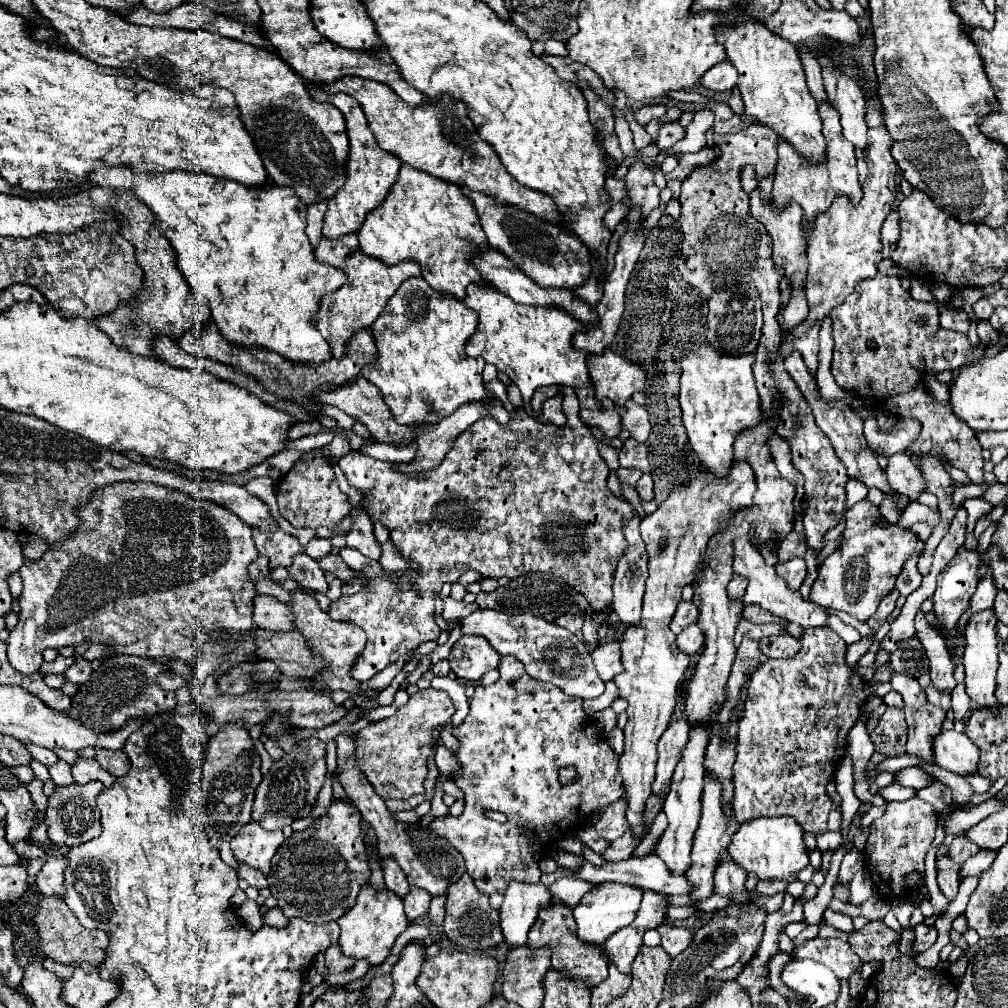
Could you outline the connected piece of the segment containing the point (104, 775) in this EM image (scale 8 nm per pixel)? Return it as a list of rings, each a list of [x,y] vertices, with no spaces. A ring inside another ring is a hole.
[[[77,758],[73,762],[71,776],[77,784],[85,784],[85,782],[91,782],[91,780],[101,780],[105,784],[105,788],[109,788],[115,782],[115,776],[101,770],[97,760],[87,760],[87,758]]]

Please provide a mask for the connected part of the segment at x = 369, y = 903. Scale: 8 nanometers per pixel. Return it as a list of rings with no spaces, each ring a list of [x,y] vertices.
[[[365,886],[355,906],[345,916],[341,916],[337,922],[341,926],[341,938],[339,938],[341,952],[355,960],[367,960],[369,966],[381,966],[391,954],[395,940],[409,926],[409,920],[403,912],[403,900],[397,898],[389,890],[377,892],[373,886]]]

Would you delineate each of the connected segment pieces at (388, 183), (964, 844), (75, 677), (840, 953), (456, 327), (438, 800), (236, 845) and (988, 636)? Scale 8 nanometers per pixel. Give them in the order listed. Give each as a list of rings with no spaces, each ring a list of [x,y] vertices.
[[[307,84],[307,90],[313,96],[313,100],[325,100],[325,102],[331,102],[333,106],[337,106],[343,112],[345,122],[347,122],[347,136],[351,140],[349,162],[347,162],[347,182],[337,192],[337,196],[327,202],[327,214],[325,214],[325,226],[323,226],[325,238],[341,238],[345,234],[359,232],[359,228],[365,222],[365,216],[371,212],[371,208],[385,202],[391,186],[397,182],[397,172],[401,168],[401,160],[397,160],[397,156],[391,156],[389,152],[385,152],[377,146],[373,132],[369,132],[365,114],[353,96],[323,94],[321,88],[315,84]]]
[[[965,832],[957,834],[957,838],[951,844],[951,858],[957,864],[963,864],[973,854],[975,854],[975,842],[969,842],[969,838],[965,836]]]
[[[81,656],[63,672],[63,678],[67,682],[73,682],[73,684],[81,684],[81,682],[89,680],[89,676],[91,676],[91,662],[83,660]]]
[[[813,938],[795,948],[795,958],[811,958],[821,962],[831,968],[839,980],[849,980],[851,974],[859,972],[863,966],[861,958],[851,950],[851,946],[837,938]]]
[[[422,276],[407,279],[394,295],[387,302],[383,314],[371,326],[379,352],[377,352],[377,362],[363,368],[363,376],[381,390],[381,394],[385,396],[385,402],[391,406],[395,420],[405,426],[437,424],[439,420],[451,416],[459,406],[471,400],[477,400],[477,402],[481,400],[481,402],[489,402],[487,416],[495,418],[499,424],[507,424],[511,418],[509,410],[483,382],[481,372],[485,368],[485,360],[465,356],[465,340],[469,340],[469,336],[473,336],[477,328],[477,314],[455,296],[433,290]]]
[[[438,786],[431,801],[431,813],[434,817],[446,816],[449,813],[449,808],[445,806],[442,800],[443,794],[443,789]]]
[[[249,822],[231,840],[231,850],[235,860],[261,870],[265,876],[271,870],[271,858],[283,844],[283,832],[267,832],[257,822]]]
[[[983,610],[979,614],[973,614],[965,628],[965,652],[963,652],[963,664],[965,664],[965,686],[967,694],[973,702],[981,706],[995,706],[995,674],[999,666],[999,650],[997,650],[997,632],[995,632],[995,612]]]

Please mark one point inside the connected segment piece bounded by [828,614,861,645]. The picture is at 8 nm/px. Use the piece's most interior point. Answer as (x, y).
(850, 635)

